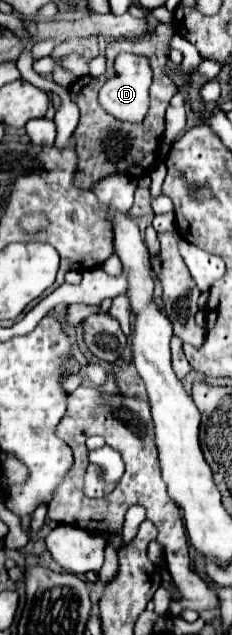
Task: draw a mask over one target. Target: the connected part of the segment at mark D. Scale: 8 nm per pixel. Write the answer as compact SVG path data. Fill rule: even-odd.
M120 52L114 62L114 76L100 88L100 106L114 118L122 122L142 122L148 112L148 90L152 84L152 68L146 56Z

